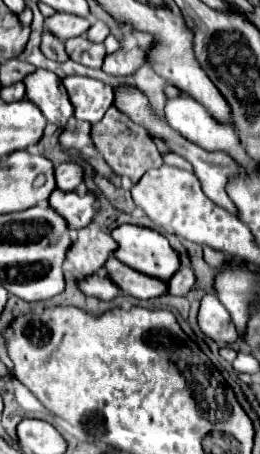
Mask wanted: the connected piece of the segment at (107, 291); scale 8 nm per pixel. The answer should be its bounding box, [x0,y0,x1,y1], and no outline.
[78,270,120,300]

